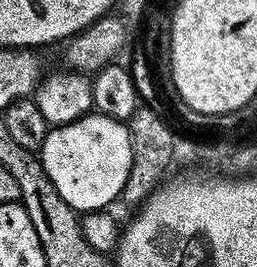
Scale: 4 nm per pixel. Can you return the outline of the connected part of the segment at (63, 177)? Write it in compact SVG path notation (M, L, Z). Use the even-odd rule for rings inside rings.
M98 111L86 113L68 125L48 128L37 156L61 199L83 215L106 210L110 201L120 200L134 163L128 126Z

